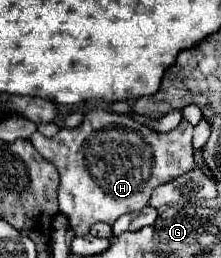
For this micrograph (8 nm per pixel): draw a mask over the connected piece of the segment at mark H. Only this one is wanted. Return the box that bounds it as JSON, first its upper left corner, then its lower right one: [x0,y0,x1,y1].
[31,108,195,236]

